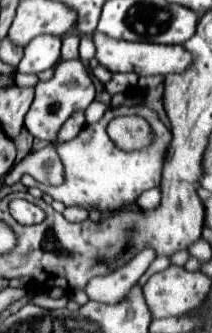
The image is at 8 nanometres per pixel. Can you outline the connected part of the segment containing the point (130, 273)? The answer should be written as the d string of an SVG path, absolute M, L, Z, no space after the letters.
M145 248L143 252L139 252L139 256L135 256L135 260L131 260L131 264L125 264L123 268L117 268L117 272L109 272L107 276L95 276L95 280L89 280L85 294L95 302L121 302L153 260L155 252L151 252L151 248Z

